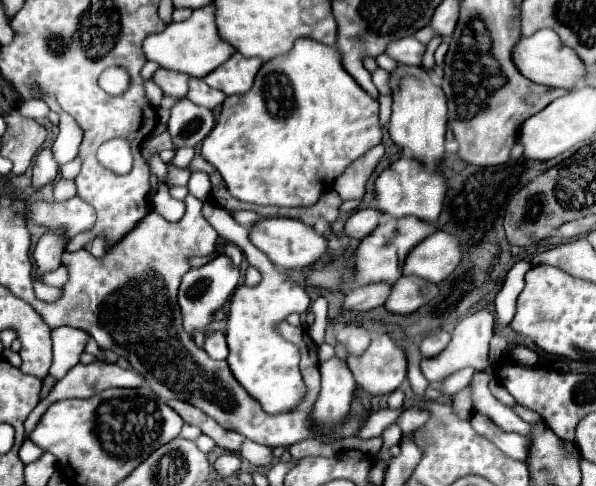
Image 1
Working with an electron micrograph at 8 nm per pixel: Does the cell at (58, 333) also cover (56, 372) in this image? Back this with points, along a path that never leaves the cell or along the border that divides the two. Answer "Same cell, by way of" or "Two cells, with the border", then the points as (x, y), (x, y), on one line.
Same cell, by way of (61, 353)

